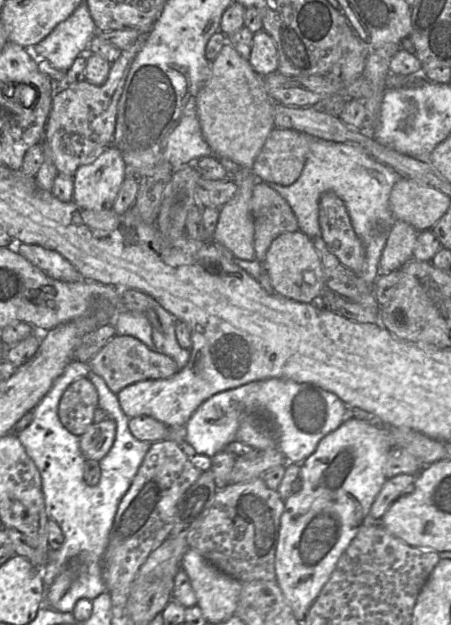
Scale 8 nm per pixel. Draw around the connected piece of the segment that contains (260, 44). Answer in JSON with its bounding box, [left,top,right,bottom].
[249,30,279,77]

